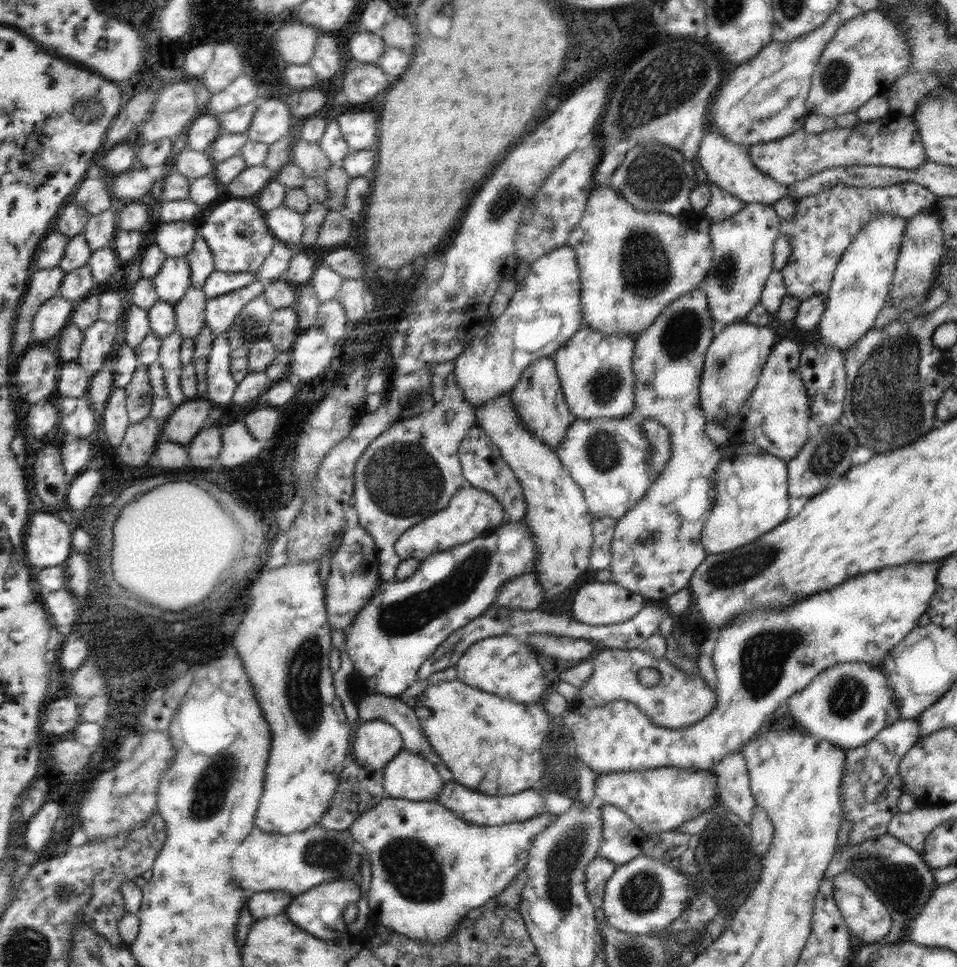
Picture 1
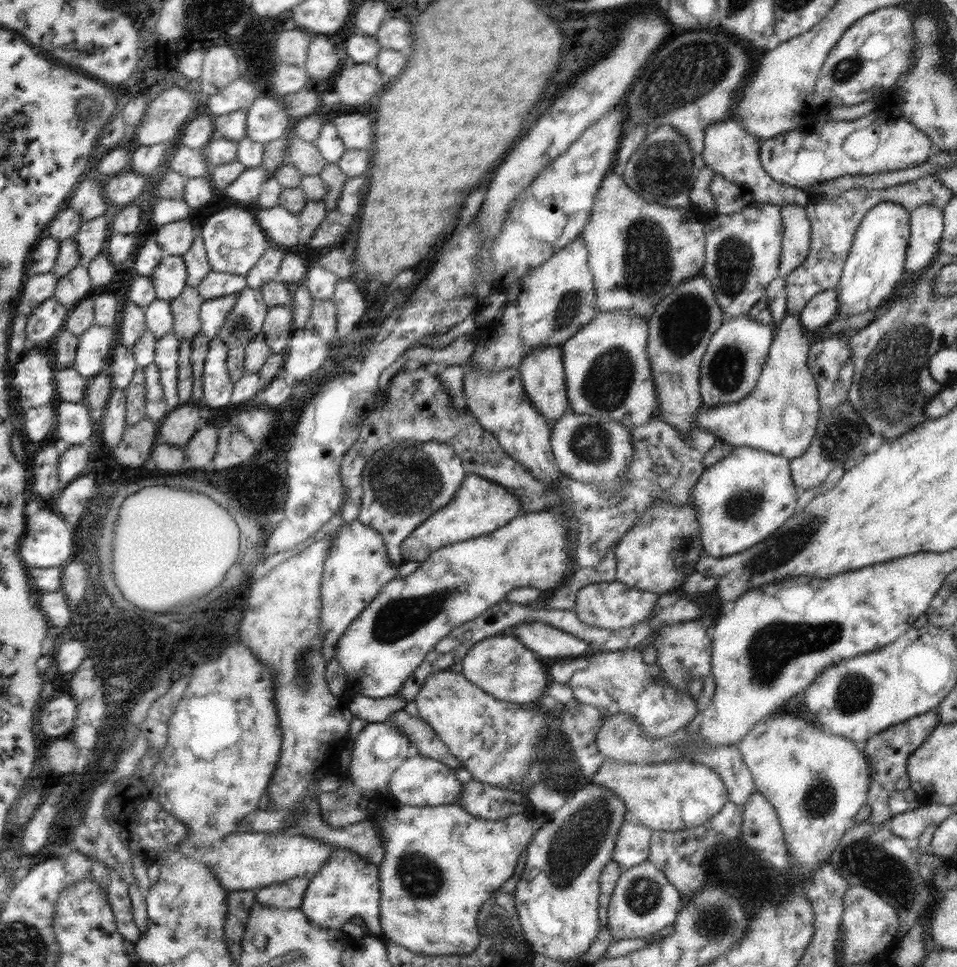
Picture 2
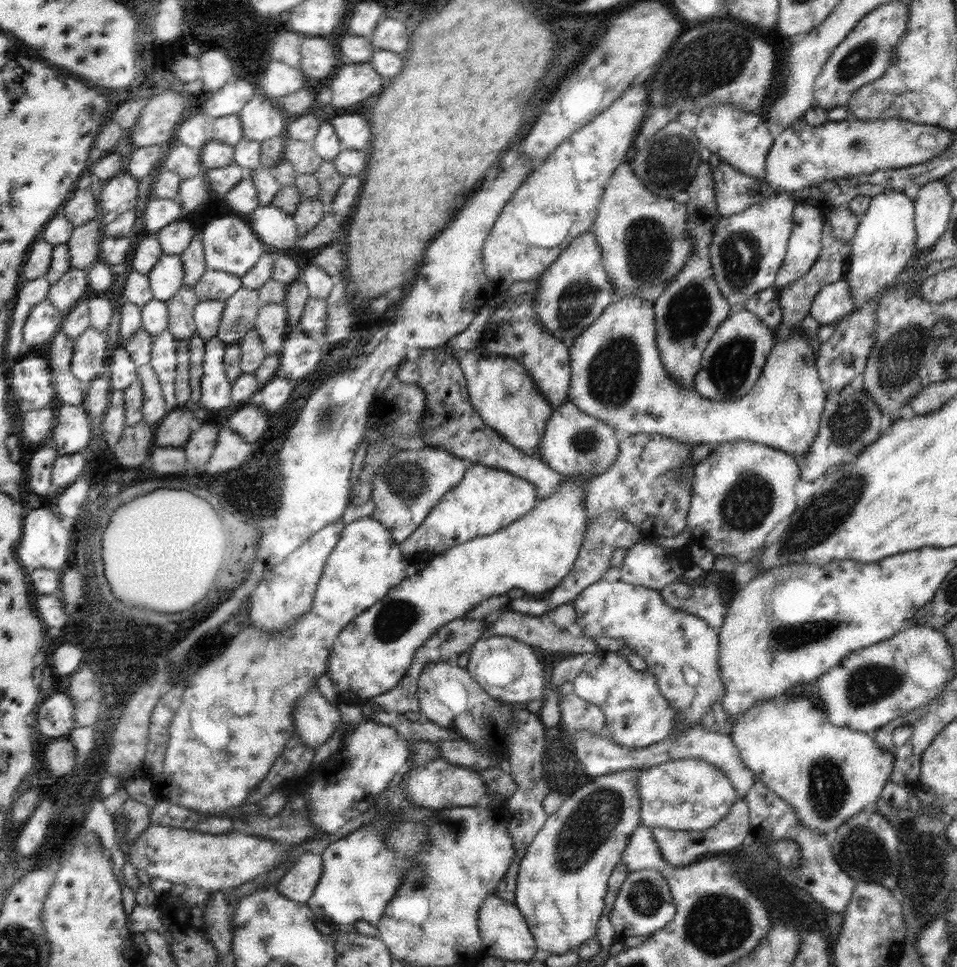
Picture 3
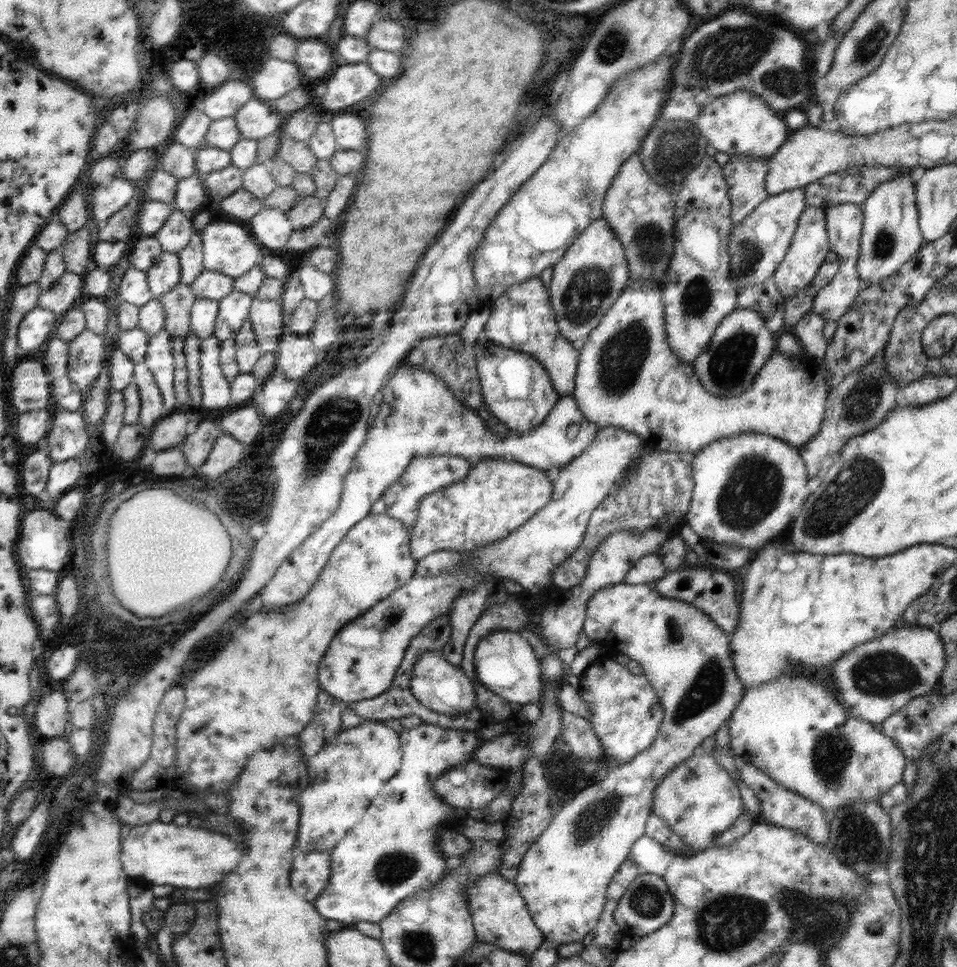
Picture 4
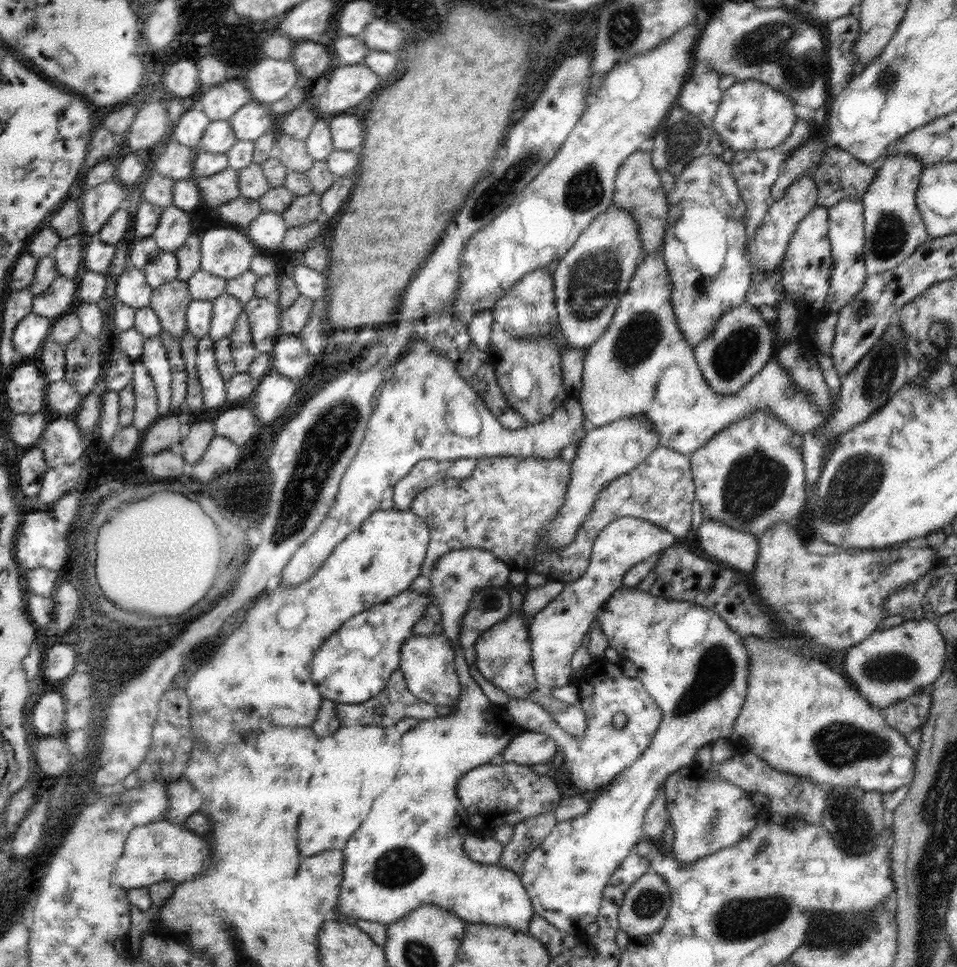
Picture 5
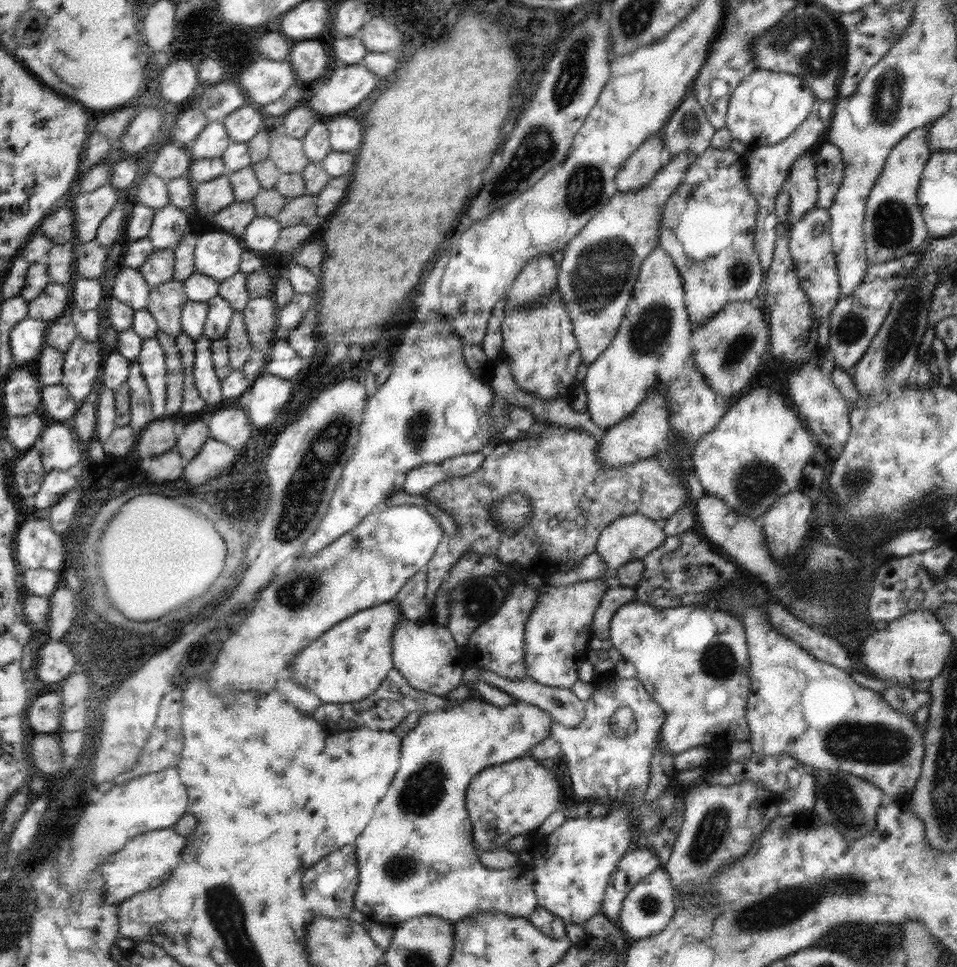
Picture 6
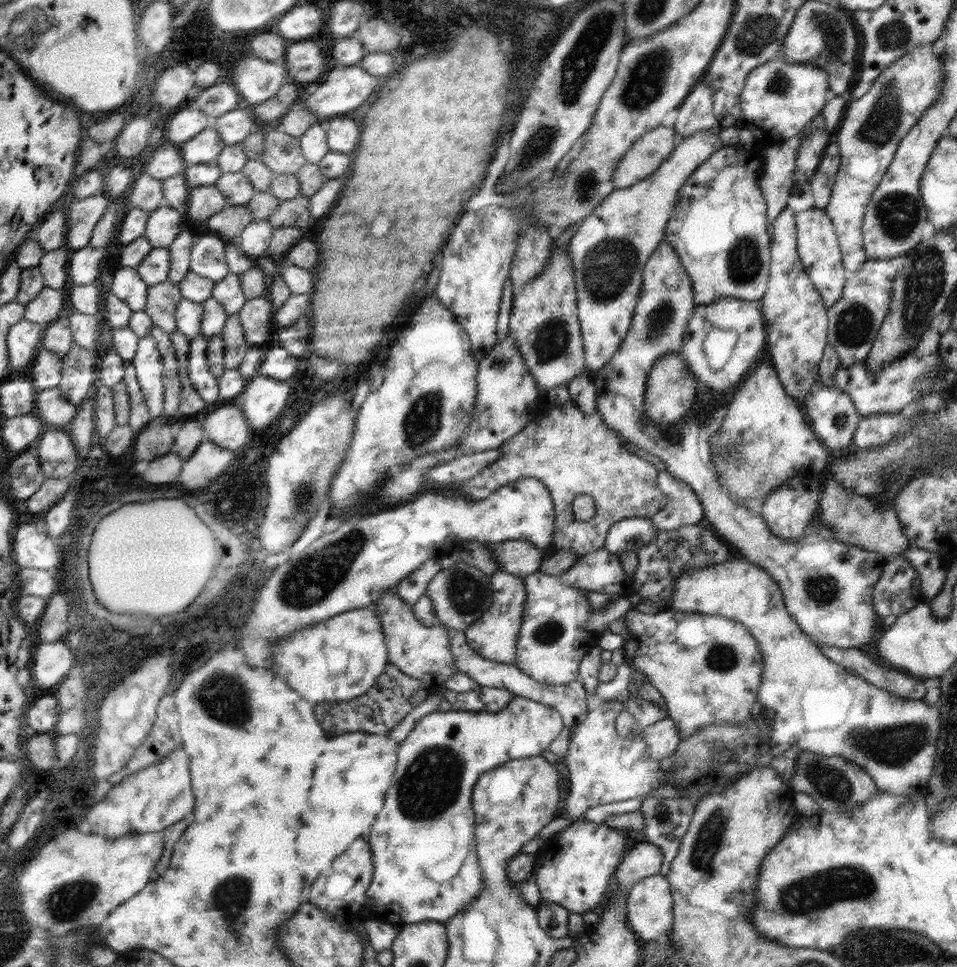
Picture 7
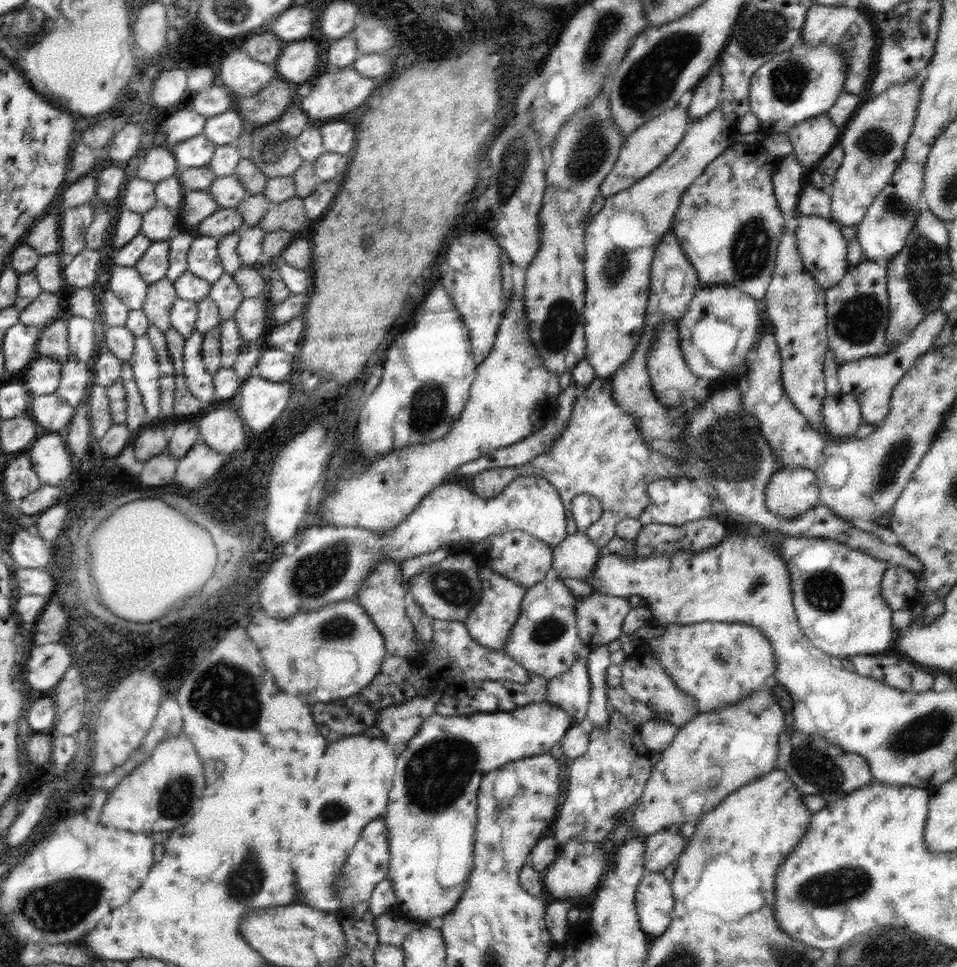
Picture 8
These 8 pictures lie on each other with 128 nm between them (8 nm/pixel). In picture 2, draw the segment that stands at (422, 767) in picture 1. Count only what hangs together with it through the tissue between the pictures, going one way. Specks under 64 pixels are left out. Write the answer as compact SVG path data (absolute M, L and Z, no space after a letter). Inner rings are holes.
M415 754L406 758L398 770L386 784L387 790L393 798L401 804L408 806L440 806L442 804L456 803L462 796L464 783L458 779L458 775L448 765L424 755Z

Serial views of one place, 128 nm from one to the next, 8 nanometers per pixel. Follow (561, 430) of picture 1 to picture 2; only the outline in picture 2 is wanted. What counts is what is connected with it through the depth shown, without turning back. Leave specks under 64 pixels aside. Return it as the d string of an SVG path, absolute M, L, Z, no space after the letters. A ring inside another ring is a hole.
M533 346L530 351L520 359L518 372L524 385L524 391L532 405L548 419L550 428L554 423L570 410L567 397L566 375L564 361L562 361L562 349L553 346Z

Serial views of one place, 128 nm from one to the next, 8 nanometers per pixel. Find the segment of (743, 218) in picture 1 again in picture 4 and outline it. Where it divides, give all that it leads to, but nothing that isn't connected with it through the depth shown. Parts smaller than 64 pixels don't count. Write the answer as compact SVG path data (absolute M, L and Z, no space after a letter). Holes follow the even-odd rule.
M794 189L766 197L746 219L730 230L730 267L738 290L773 277L788 252L798 220L807 208L803 189Z

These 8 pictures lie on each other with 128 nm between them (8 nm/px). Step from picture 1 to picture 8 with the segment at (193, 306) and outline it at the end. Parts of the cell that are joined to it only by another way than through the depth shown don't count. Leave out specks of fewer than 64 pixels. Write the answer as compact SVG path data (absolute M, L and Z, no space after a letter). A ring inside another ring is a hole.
M166 278L149 285L143 311L150 325L164 332L170 329L170 309L176 297L173 282Z

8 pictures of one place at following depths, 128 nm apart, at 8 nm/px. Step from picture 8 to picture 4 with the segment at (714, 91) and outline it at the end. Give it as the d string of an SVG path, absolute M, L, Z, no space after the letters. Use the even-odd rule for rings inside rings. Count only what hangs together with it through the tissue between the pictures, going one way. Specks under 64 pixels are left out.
M658 118L652 125L637 152L644 169L651 174L656 183L665 188L680 184L684 177L698 164L698 158L705 155L705 147L709 141L699 131L698 126L690 120L668 120Z

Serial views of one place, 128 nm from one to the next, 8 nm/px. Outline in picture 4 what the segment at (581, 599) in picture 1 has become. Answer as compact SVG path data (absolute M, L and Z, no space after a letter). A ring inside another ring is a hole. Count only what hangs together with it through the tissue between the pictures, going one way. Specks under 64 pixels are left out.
M623 582L596 592L588 600L586 609L584 634L604 647L614 644L618 652L642 666L644 676L660 699L664 716L652 744L629 763L612 766L599 780L590 781L588 786L562 804L545 832L530 844L522 858L515 879L518 891L524 897L534 923L542 931L543 939L555 946L581 942L588 932L594 930L607 899L611 878L628 858L636 840L644 835L656 786L670 770L690 758L706 738L712 738L729 723L732 712L745 694L743 683L734 667L730 634L694 605L662 597L645 584L630 585Z

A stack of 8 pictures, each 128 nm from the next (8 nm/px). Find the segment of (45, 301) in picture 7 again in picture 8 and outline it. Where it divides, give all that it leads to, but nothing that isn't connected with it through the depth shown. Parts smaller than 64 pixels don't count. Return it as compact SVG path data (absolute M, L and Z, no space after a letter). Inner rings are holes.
M42 291L24 310L20 311L20 323L42 329L56 319L58 314L58 297L56 294Z

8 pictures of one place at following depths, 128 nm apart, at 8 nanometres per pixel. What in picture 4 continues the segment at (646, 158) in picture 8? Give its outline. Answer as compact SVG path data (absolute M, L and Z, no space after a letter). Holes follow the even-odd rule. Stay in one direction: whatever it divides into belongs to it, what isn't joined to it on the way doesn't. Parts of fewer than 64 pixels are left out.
M637 152L624 161L618 174L614 176L606 192L602 211L602 218L610 223L616 237L624 245L630 278L656 279L661 283L672 259L676 241L673 219L675 194L669 193L664 185L654 181L651 174L644 169L644 163L640 161Z

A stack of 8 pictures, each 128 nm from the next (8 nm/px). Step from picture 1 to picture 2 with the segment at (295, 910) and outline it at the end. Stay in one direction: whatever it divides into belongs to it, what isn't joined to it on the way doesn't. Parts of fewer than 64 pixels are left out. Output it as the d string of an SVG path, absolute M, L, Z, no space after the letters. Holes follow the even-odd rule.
M332 847L328 861L308 884L299 908L304 911L312 924L318 925L318 928L340 930L345 922L356 919L366 923L368 934L380 937L380 934L383 934L380 922L382 894L378 872L380 867L366 862L358 851L352 851L348 847Z

